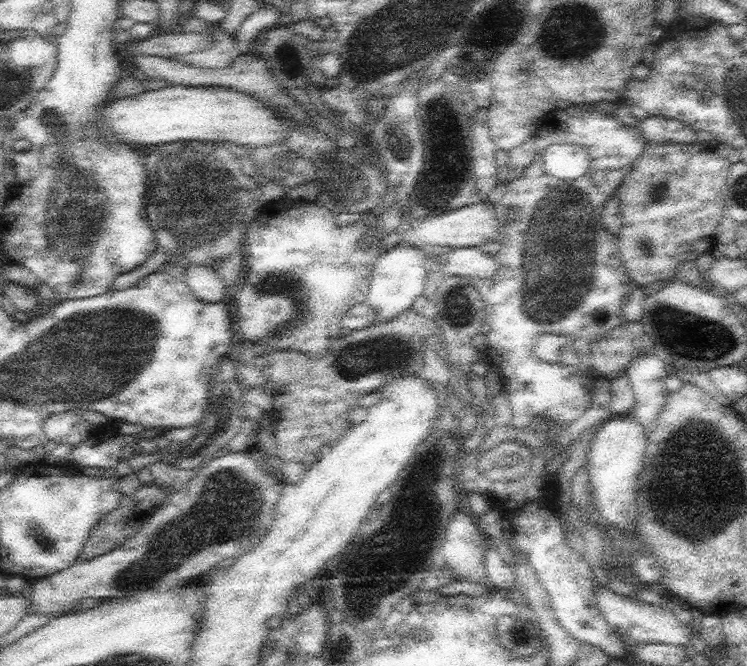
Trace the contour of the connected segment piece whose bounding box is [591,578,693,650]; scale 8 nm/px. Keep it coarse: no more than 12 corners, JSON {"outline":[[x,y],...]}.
{"outline":[[593,578],[605,622],[629,648],[685,646],[681,610],[619,596]]}

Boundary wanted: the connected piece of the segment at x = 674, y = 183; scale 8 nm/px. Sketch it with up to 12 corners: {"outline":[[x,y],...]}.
{"outline":[[645,146],[617,188],[635,286],[717,246],[731,164]]}

